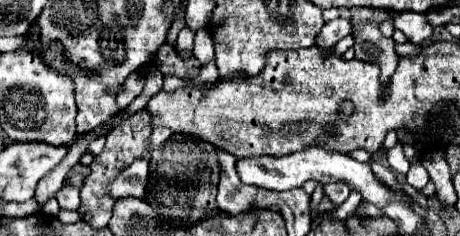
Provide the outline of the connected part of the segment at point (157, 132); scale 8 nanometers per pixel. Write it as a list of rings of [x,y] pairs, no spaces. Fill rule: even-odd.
[[[155,128],[153,130],[153,136],[151,136],[151,146],[149,146],[149,150],[153,150],[155,146],[159,146],[159,144],[163,144],[167,138],[171,138],[175,132],[173,130],[169,130],[169,128]]]

